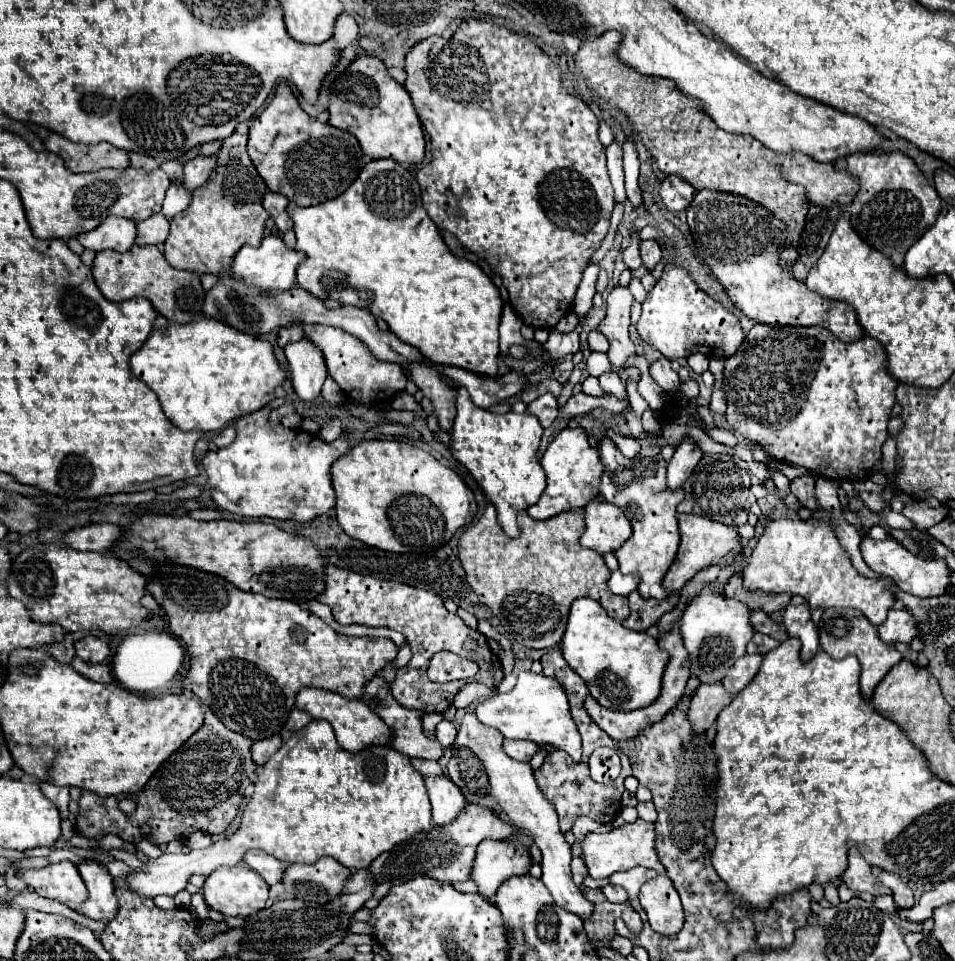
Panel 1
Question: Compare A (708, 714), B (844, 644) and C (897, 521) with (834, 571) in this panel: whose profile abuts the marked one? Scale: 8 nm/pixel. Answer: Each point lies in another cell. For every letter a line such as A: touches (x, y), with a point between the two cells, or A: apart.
A: apart
B: touches (856, 609)
C: apart

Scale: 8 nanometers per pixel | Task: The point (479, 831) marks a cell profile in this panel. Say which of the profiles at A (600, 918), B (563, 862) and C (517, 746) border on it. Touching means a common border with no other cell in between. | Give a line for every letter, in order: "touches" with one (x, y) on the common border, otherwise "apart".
A: apart
B: touches (496, 813)
C: apart

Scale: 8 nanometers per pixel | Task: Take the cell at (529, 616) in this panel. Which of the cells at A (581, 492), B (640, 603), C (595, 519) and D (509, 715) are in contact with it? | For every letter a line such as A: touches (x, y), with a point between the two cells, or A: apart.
A: touches (553, 515)
B: touches (629, 609)
C: touches (583, 533)
D: apart

